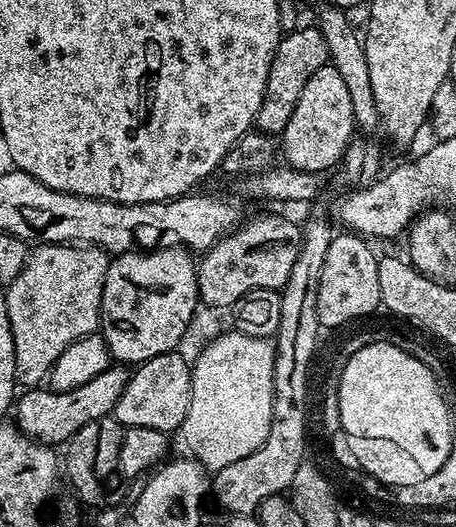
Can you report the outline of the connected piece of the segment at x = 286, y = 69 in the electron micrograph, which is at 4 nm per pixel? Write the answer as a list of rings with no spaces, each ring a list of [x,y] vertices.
[[[298,27],[294,33],[284,34],[277,44],[275,59],[267,75],[267,87],[263,91],[263,103],[259,103],[256,128],[270,135],[281,135],[294,114],[295,105],[307,84],[307,79],[311,79],[311,75],[315,75],[319,67],[327,64],[330,64],[327,43],[318,28]]]

